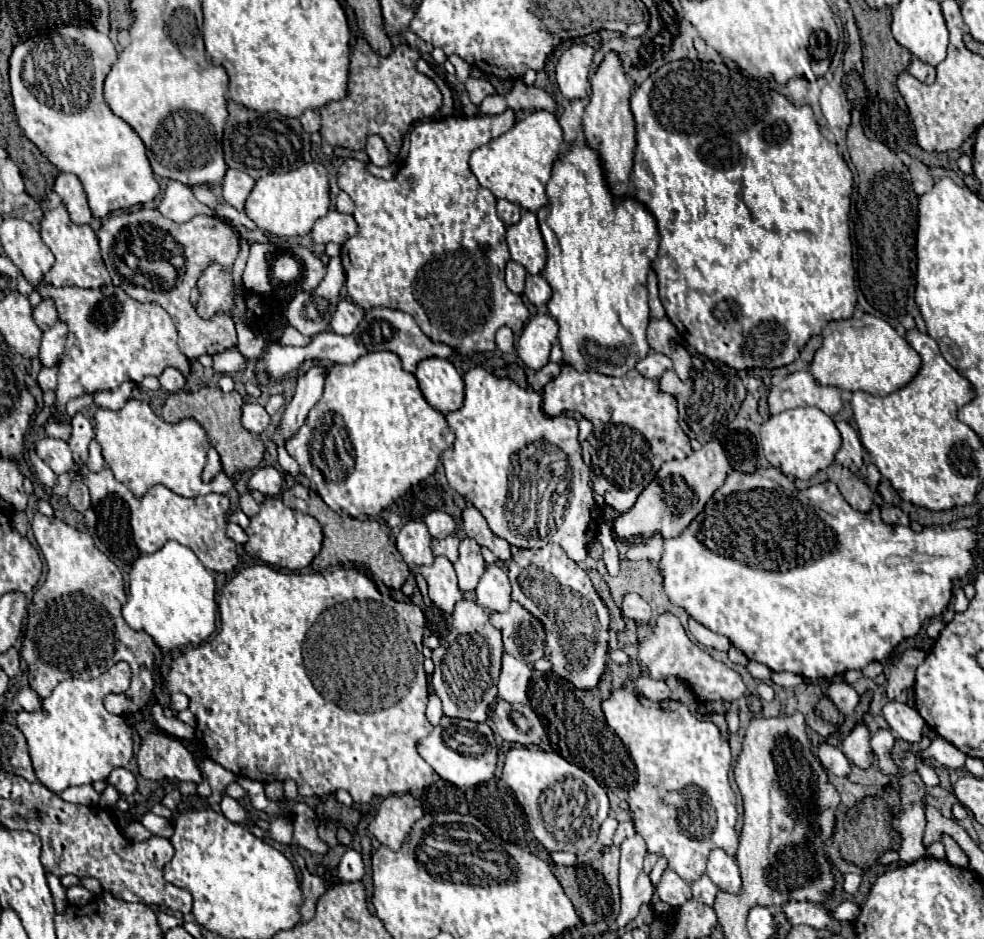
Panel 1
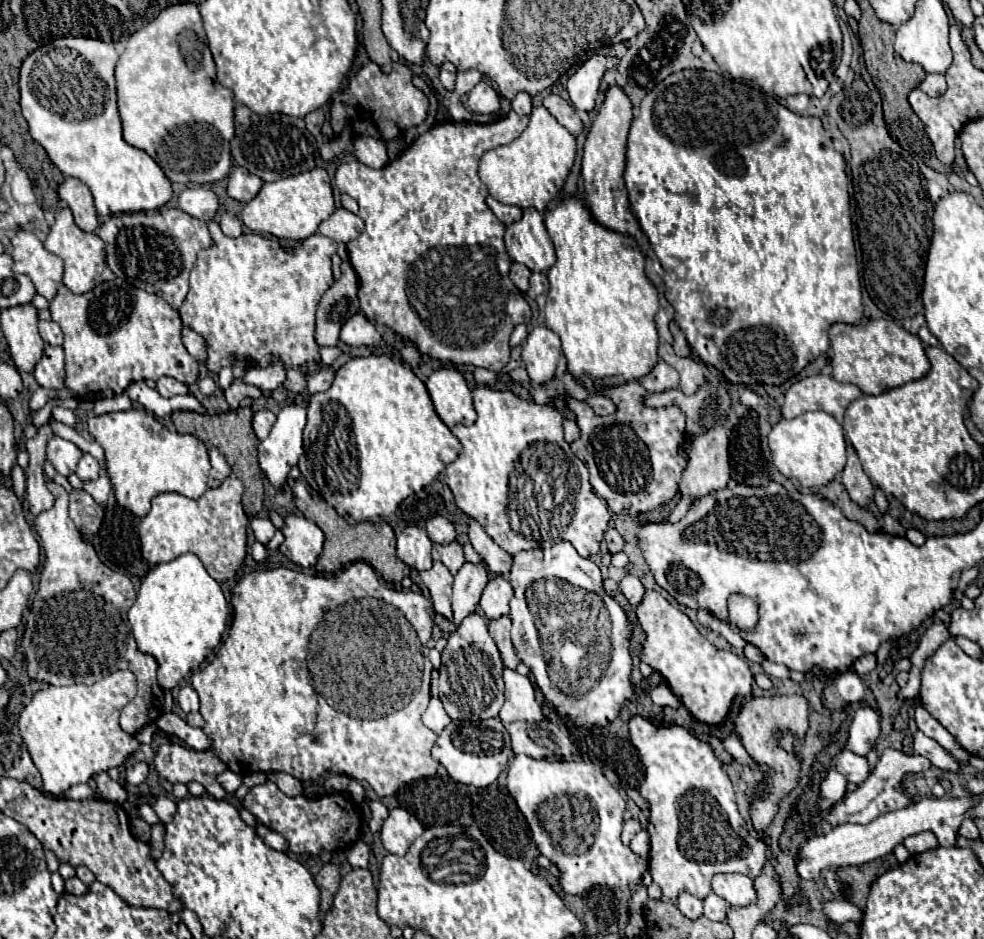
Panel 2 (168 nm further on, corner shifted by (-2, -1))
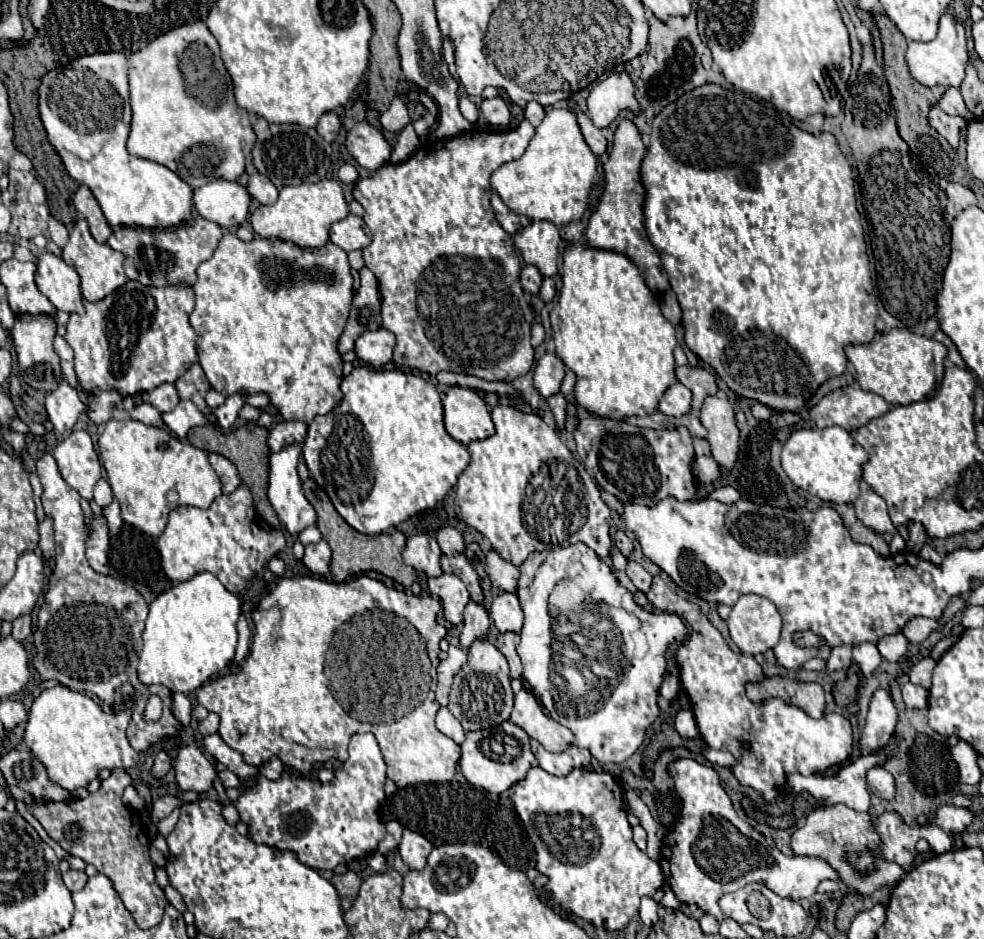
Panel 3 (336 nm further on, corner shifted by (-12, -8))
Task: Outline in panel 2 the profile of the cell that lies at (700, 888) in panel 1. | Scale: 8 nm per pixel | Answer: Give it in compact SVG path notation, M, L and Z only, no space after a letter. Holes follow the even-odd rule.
M710 893L704 899L704 917L708 917L710 921L726 921L726 913L728 913L728 901L724 901L722 897L718 897L716 893Z

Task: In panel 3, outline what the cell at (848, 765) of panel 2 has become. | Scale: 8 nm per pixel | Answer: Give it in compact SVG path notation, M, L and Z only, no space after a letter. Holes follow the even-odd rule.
M874 766L866 772L866 782L868 788L878 796L890 800L894 796L894 778L880 766Z

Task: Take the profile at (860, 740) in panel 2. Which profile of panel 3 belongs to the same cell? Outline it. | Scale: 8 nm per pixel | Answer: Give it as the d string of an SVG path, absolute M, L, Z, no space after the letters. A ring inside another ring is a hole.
M876 690L870 702L870 712L862 728L860 748L864 752L874 752L882 748L894 736L896 722L898 722L898 714L892 704L892 698L888 696L886 690Z

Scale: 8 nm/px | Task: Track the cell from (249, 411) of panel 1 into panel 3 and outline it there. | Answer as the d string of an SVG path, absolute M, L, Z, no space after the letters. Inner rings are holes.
M278 422L276 426L270 428L268 446L272 452L278 452L284 444L304 442L306 430L308 430L308 426L304 422Z

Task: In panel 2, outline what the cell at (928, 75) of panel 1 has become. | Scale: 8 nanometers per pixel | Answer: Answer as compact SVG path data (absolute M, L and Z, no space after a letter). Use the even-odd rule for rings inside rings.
M926 75L926 79L920 83L920 89L930 95L930 97L938 97L942 93L946 93L946 81L944 75Z

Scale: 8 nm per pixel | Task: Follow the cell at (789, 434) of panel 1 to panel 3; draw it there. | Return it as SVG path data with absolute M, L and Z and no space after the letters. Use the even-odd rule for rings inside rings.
M840 426L794 430L782 448L782 468L786 476L808 494L834 504L854 502L858 498L858 482L864 462L866 450Z

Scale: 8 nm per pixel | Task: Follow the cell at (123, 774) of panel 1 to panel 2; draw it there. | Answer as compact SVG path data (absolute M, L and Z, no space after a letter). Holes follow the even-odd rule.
M134 763L126 769L126 781L132 785L140 785L148 777L148 763Z

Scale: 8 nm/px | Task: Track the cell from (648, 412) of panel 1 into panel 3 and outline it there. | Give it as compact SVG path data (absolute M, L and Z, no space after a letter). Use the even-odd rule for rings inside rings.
M582 418L574 430L576 452L598 486L622 502L656 506L660 500L674 496L680 502L694 500L696 482L692 476L692 436L686 426L650 430L610 418Z

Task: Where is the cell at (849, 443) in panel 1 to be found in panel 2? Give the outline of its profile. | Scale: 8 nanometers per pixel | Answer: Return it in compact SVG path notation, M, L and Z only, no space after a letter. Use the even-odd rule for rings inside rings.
M848 445L848 463L840 475L840 481L856 505L866 509L874 501L874 487L860 465L856 451L850 445Z

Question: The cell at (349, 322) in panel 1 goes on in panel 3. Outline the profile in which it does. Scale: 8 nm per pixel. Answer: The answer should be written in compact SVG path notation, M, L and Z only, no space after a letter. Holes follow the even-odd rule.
M378 328L378 330L368 330L364 334L360 334L356 338L356 356L362 362L368 362L374 368L386 366L388 362L392 362L392 352L394 352L394 334L386 328Z

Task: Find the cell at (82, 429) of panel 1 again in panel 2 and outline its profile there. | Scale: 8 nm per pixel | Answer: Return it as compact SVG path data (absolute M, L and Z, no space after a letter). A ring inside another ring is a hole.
M84 453L84 457L82 457L80 463L78 463L76 475L78 475L82 481L94 481L94 479L98 479L100 469L102 469L100 463L98 463L90 453Z

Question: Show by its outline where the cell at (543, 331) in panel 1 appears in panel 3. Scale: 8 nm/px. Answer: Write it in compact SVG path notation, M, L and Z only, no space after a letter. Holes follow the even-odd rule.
M546 352L534 368L534 386L536 390L548 398L556 392L560 392L560 384L564 380L564 362L554 354Z

